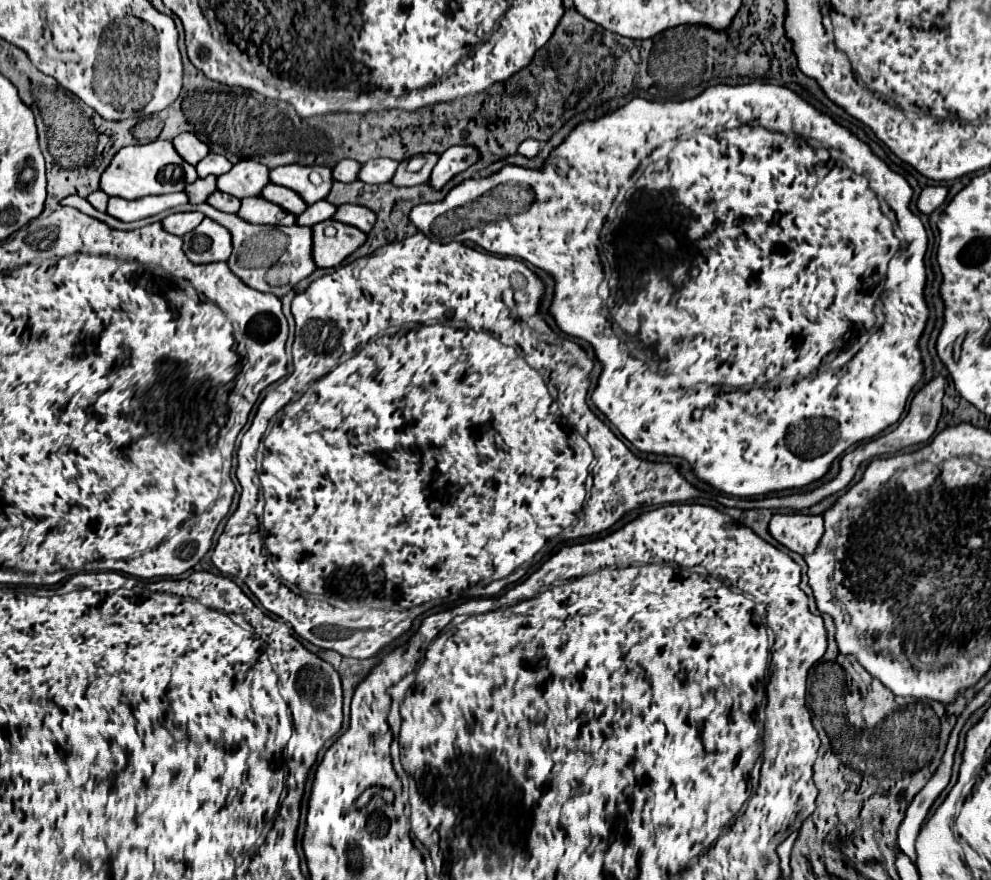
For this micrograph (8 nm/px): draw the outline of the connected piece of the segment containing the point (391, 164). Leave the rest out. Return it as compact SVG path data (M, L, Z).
M374 159L368 161L360 167L358 173L358 181L368 183L368 185L380 185L380 183L388 183L390 177L394 175L394 169L398 167L396 161L386 161L386 159Z

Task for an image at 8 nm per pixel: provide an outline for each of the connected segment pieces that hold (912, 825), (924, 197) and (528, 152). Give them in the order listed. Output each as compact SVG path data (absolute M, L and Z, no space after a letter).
M926 785L910 803L906 809L906 817L898 829L898 847L902 849L904 855L910 857L912 863L916 863L916 851L914 851L914 841L920 833L920 827L930 811L930 785Z
M930 185L930 187L924 187L918 201L916 201L916 207L920 213L926 213L930 215L938 205L942 205L942 201L946 199L948 195L948 189L942 187L942 185Z
M534 139L522 141L522 145L520 145L520 149L518 149L518 153L524 155L524 157L528 157L528 159L534 159L534 157L538 155L538 151L540 151L540 143L534 141Z

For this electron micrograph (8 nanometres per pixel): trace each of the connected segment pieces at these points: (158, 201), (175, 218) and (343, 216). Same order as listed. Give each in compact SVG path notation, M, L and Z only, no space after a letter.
M170 193L170 195L154 195L154 197L142 197L134 201L122 201L120 197L108 201L108 215L120 219L120 221L136 221L150 215L158 215L166 209L172 209L176 205L188 203L186 193Z
M174 213L174 215L168 215L164 217L160 223L162 223L162 229L166 233L172 233L176 237L182 237L186 233L190 233L204 217L200 213Z
M340 205L332 219L352 225L356 229L362 229L362 233L368 233L376 221L374 213L366 207L360 207L360 205Z

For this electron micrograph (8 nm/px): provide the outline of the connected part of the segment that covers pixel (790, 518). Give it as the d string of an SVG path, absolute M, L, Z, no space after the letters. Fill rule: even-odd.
M774 515L768 523L770 535L794 553L812 553L824 533L820 515Z

